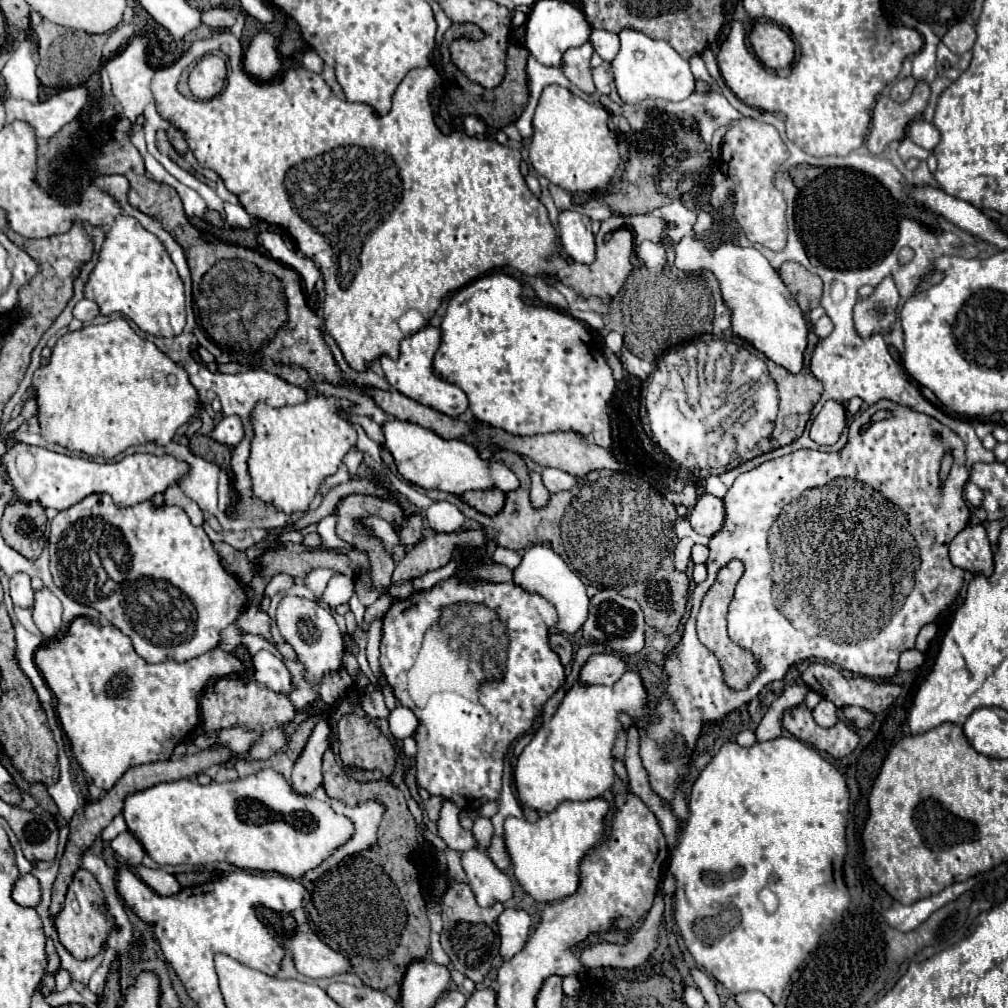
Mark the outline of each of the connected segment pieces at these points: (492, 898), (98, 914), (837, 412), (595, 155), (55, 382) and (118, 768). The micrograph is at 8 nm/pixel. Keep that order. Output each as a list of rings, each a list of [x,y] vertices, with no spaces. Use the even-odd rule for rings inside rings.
[[[470,849],[462,853],[462,867],[470,877],[470,885],[480,907],[506,903],[514,897],[512,881],[490,861],[484,851]]]
[[[78,869],[68,885],[66,891],[66,899],[64,899],[64,907],[62,911],[56,915],[54,919],[56,929],[58,929],[58,937],[60,943],[76,957],[76,959],[90,959],[94,957],[102,943],[108,939],[110,927],[112,927],[112,919],[104,909],[104,895],[100,891],[100,885],[96,883],[96,879],[86,871],[86,869]]]
[[[826,401],[810,427],[810,439],[818,445],[834,445],[846,427],[846,411],[840,403]]]
[[[550,85],[542,91],[532,121],[532,141],[528,151],[536,173],[570,193],[610,191],[612,177],[620,165],[610,113],[602,105],[592,105],[558,85]]]
[[[124,317],[110,319],[104,325],[84,325],[78,331],[62,335],[52,349],[50,361],[34,371],[32,387],[36,391],[36,417],[42,437],[70,451],[80,451],[90,457],[100,455],[104,459],[114,459],[128,447],[144,443],[166,447],[176,431],[194,417],[198,407],[198,391],[182,365],[176,365],[152,341],[138,337]]]
[[[86,617],[74,619],[62,639],[50,641],[48,645],[40,647],[36,653],[36,665],[44,673],[50,691],[58,699],[58,719],[70,739],[76,761],[82,765],[84,773],[94,781],[94,785],[104,791],[110,791],[130,767],[154,761],[168,761],[174,747],[186,741],[188,733],[198,725],[198,703],[204,691],[222,677],[236,677],[246,671],[244,663],[236,655],[226,651],[222,643],[218,643],[218,647],[214,647],[210,653],[186,663],[168,659],[164,663],[150,665],[136,653],[132,639],[118,627],[100,627]]]

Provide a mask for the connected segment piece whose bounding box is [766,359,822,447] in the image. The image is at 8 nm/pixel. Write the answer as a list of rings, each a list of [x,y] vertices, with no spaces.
[[[766,359],[766,363],[780,391],[779,412],[776,419],[778,435],[774,435],[774,439],[778,439],[778,447],[782,447],[786,445],[786,439],[790,439],[792,443],[802,435],[804,425],[810,419],[810,411],[822,395],[822,383],[818,383],[818,379],[810,375],[810,369],[806,365],[800,373],[794,375],[784,367],[772,363],[770,359]]]

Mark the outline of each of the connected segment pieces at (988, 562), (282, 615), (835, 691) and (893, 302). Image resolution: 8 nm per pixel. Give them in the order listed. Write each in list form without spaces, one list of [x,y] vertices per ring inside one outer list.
[[[968,525],[962,529],[950,543],[950,559],[960,569],[990,575],[994,555],[984,525]]]
[[[286,595],[276,609],[276,625],[280,629],[280,635],[286,639],[286,643],[294,647],[294,651],[298,653],[298,659],[304,663],[310,683],[318,685],[318,679],[324,675],[324,671],[340,669],[340,657],[344,651],[342,633],[332,613],[324,609],[318,601]]]
[[[810,663],[806,667],[806,671],[802,673],[802,679],[812,691],[816,691],[824,699],[836,703],[836,707],[858,705],[858,707],[874,713],[874,715],[888,709],[896,701],[896,697],[902,693],[902,689],[894,683],[876,683],[876,681],[870,681],[870,679],[846,679],[842,675],[842,669],[832,663]]]
[[[886,277],[868,299],[860,299],[854,309],[854,321],[862,335],[870,335],[870,331],[884,333],[892,327],[896,305],[900,303],[896,285],[890,277]]]

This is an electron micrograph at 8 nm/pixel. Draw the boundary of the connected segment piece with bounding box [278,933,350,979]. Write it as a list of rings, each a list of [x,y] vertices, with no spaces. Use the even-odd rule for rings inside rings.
[[[294,933],[278,941],[292,951],[296,969],[306,977],[322,979],[350,971],[350,959],[322,943],[314,933]]]

